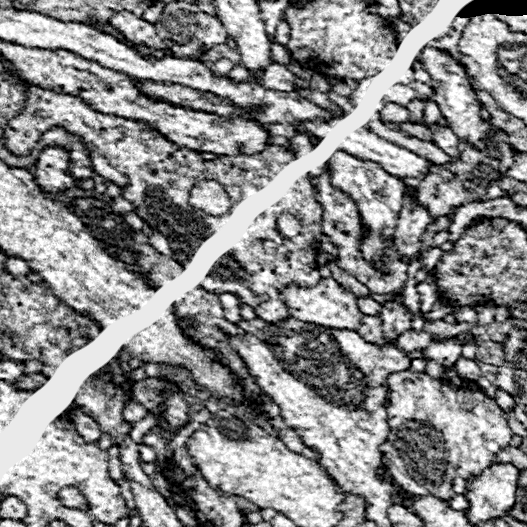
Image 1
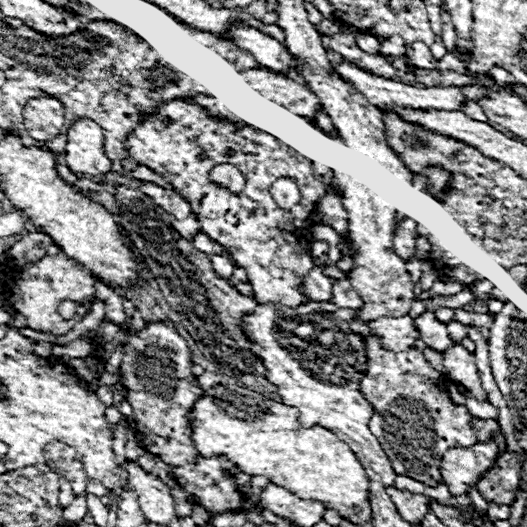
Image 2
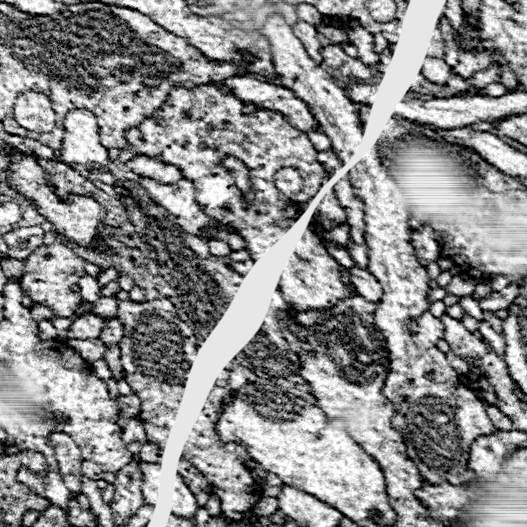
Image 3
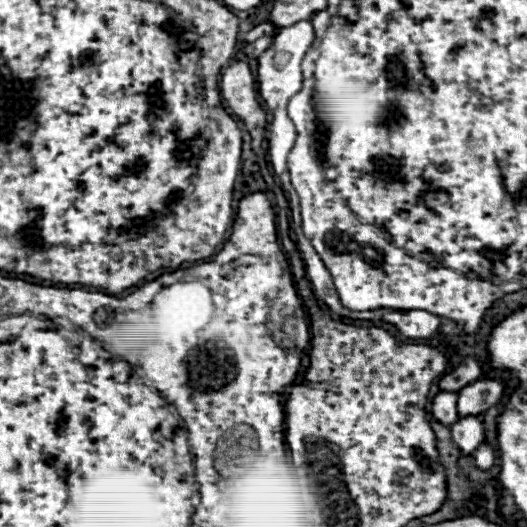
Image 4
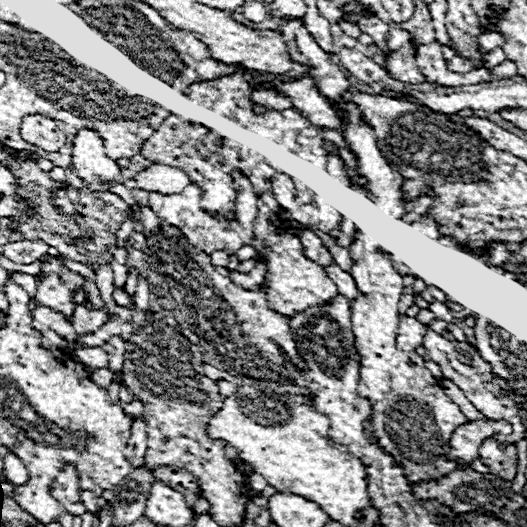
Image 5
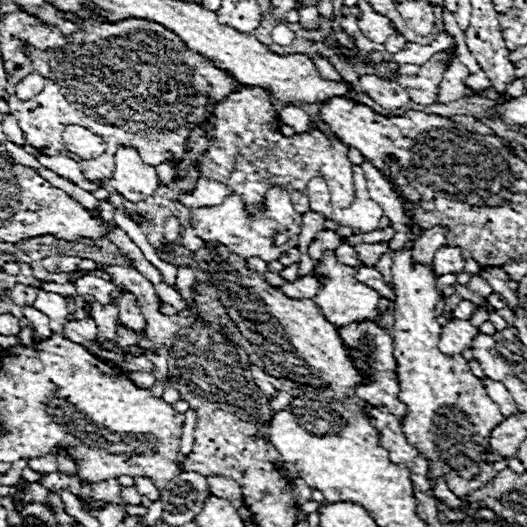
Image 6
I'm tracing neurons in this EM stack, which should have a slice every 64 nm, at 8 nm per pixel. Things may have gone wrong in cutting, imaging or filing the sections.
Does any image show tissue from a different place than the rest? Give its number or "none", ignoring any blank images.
4

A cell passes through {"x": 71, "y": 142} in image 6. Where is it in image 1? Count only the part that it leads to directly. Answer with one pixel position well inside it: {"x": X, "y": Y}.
{"x": 253, "y": 262}

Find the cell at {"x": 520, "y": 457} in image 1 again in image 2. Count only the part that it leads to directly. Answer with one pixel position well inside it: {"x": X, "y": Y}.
{"x": 483, "y": 429}

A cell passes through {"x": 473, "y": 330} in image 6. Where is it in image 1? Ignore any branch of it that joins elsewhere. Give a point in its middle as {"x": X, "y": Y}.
{"x": 331, "y": 386}

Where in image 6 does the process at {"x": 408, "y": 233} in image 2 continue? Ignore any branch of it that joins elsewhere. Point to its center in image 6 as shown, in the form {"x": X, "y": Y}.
{"x": 448, "y": 260}

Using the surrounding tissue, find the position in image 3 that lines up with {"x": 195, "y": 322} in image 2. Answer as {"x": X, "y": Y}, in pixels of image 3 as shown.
{"x": 193, "y": 303}

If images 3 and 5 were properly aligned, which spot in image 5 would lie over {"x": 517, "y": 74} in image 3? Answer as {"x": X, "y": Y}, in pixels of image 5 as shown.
{"x": 507, "y": 61}

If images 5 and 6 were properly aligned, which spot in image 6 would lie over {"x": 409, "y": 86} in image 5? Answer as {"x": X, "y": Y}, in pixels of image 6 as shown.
{"x": 434, "y": 103}

